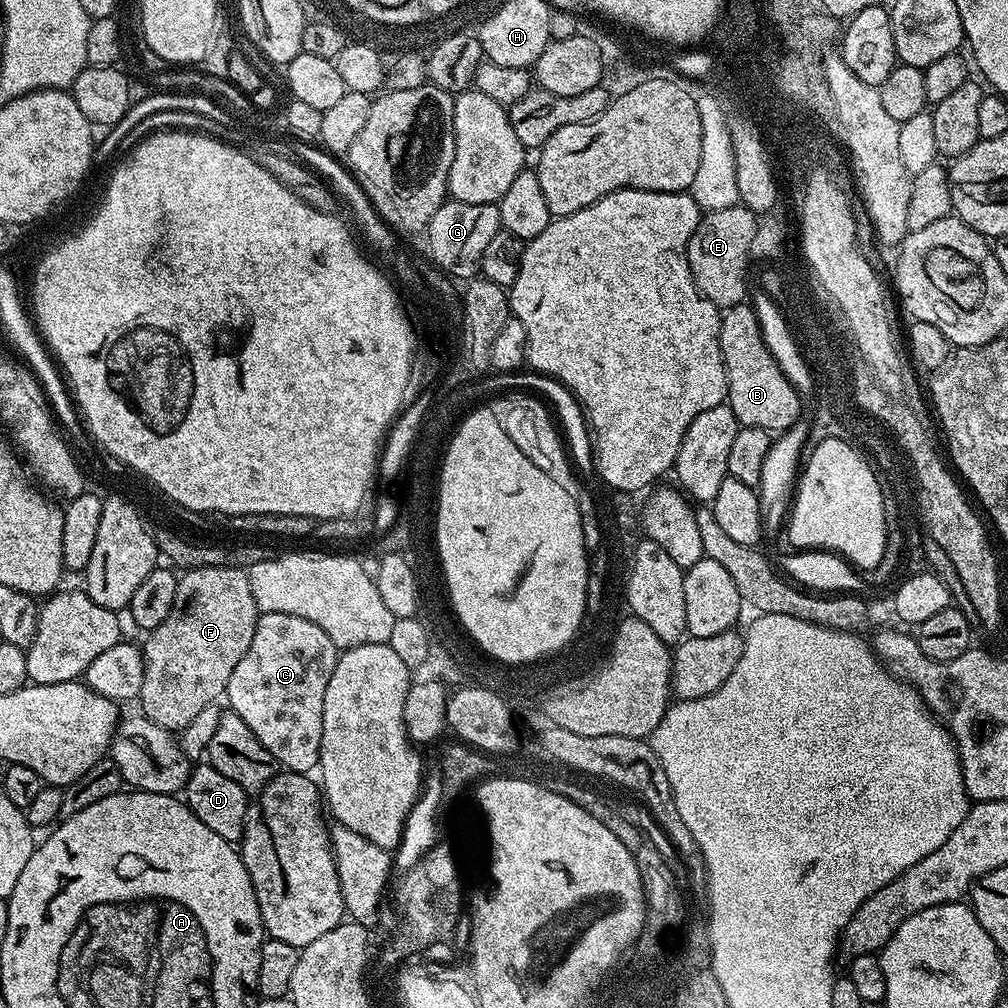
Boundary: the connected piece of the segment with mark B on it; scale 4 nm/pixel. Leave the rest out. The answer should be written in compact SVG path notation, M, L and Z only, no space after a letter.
M751 303L723 309L720 317L720 349L728 383L726 402L734 410L738 423L745 428L761 428L773 434L796 427L796 420L801 414L801 393L779 368L774 354L770 354Z

